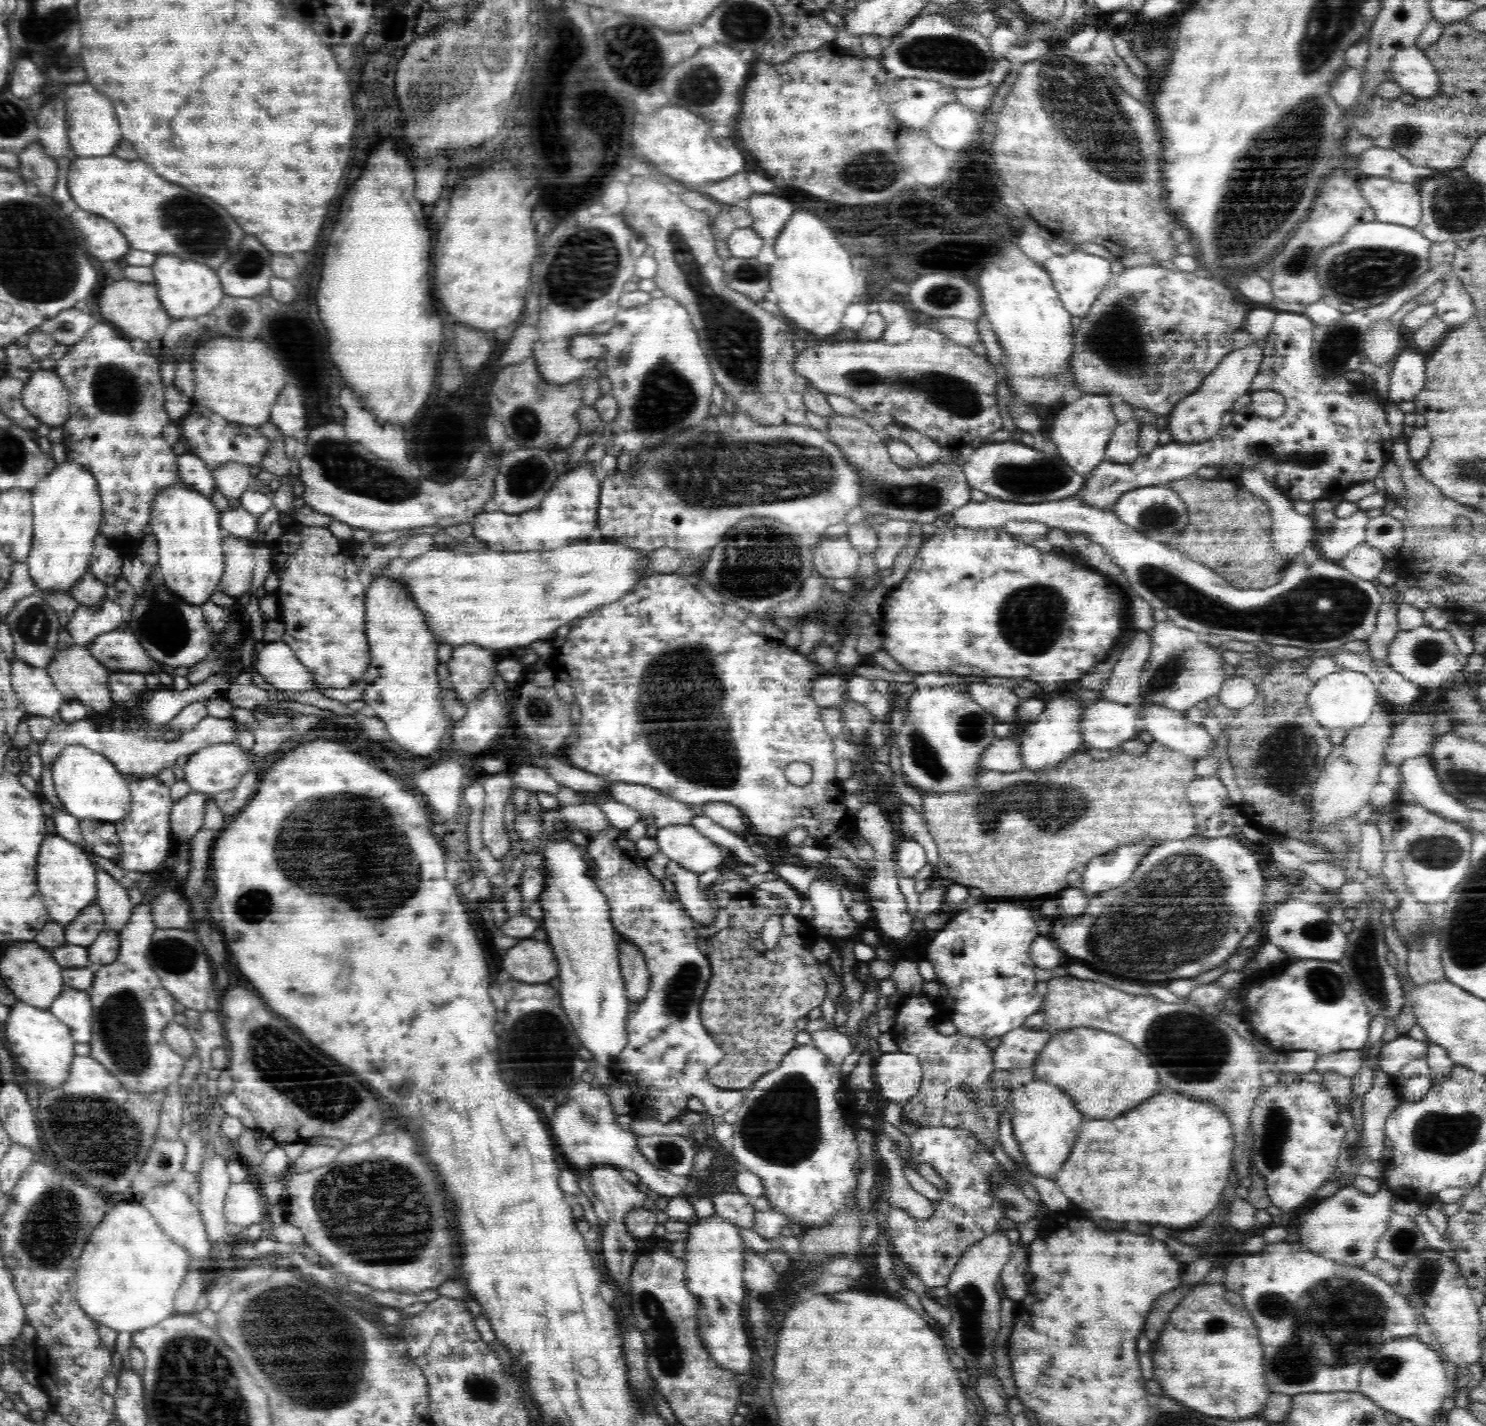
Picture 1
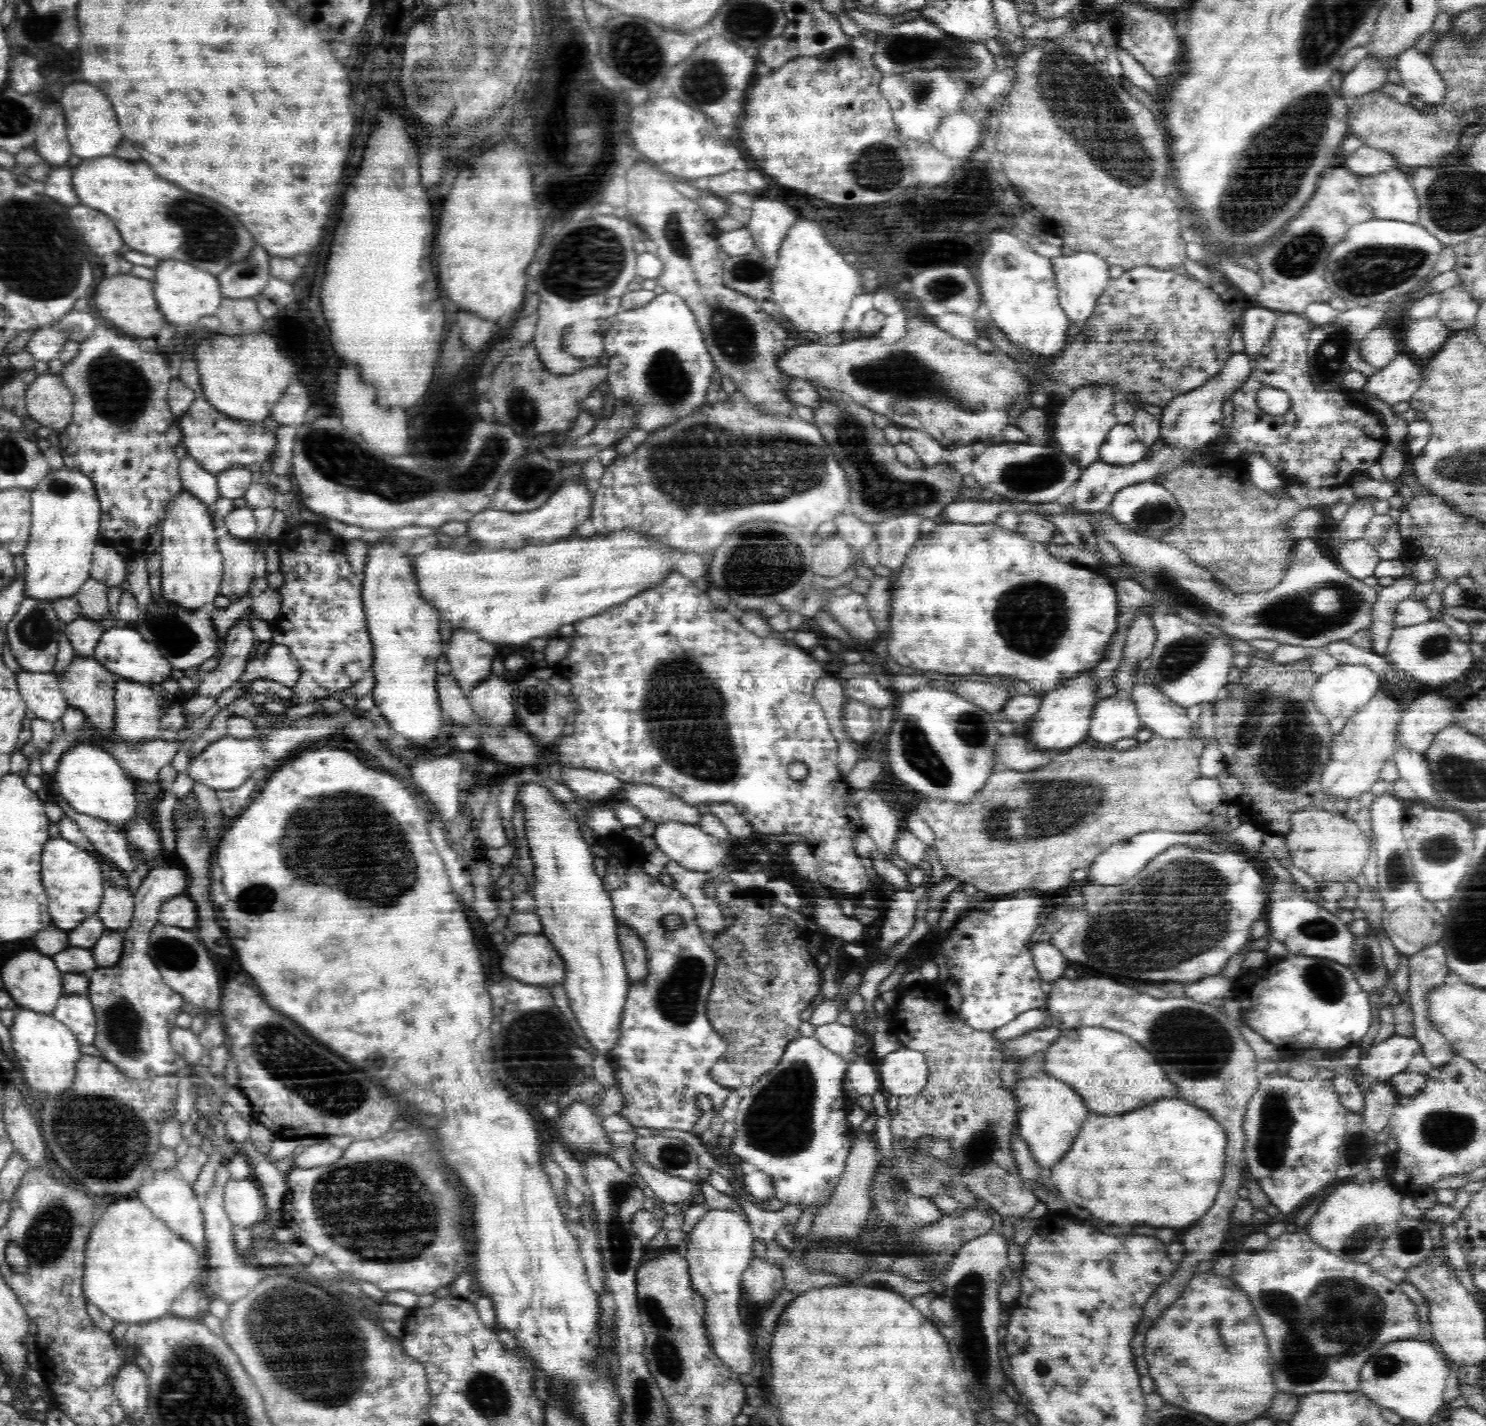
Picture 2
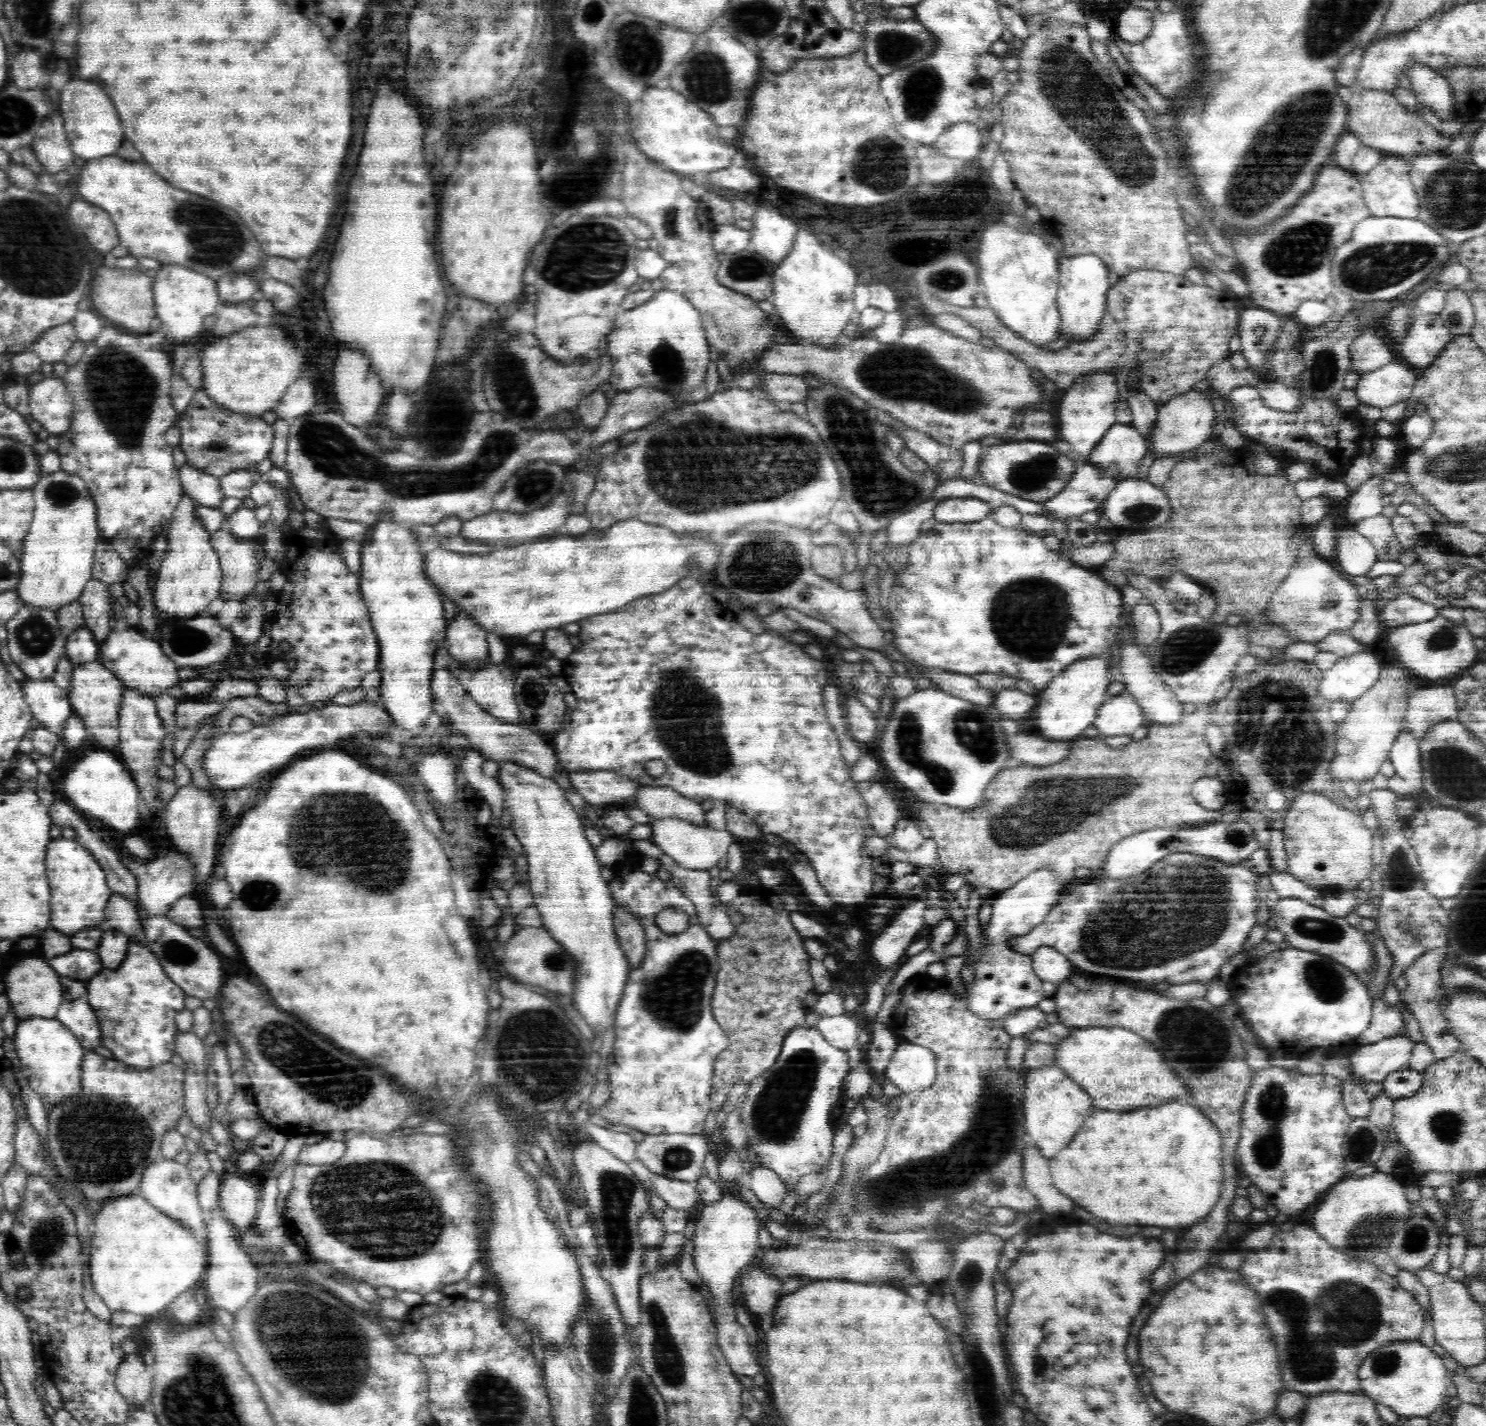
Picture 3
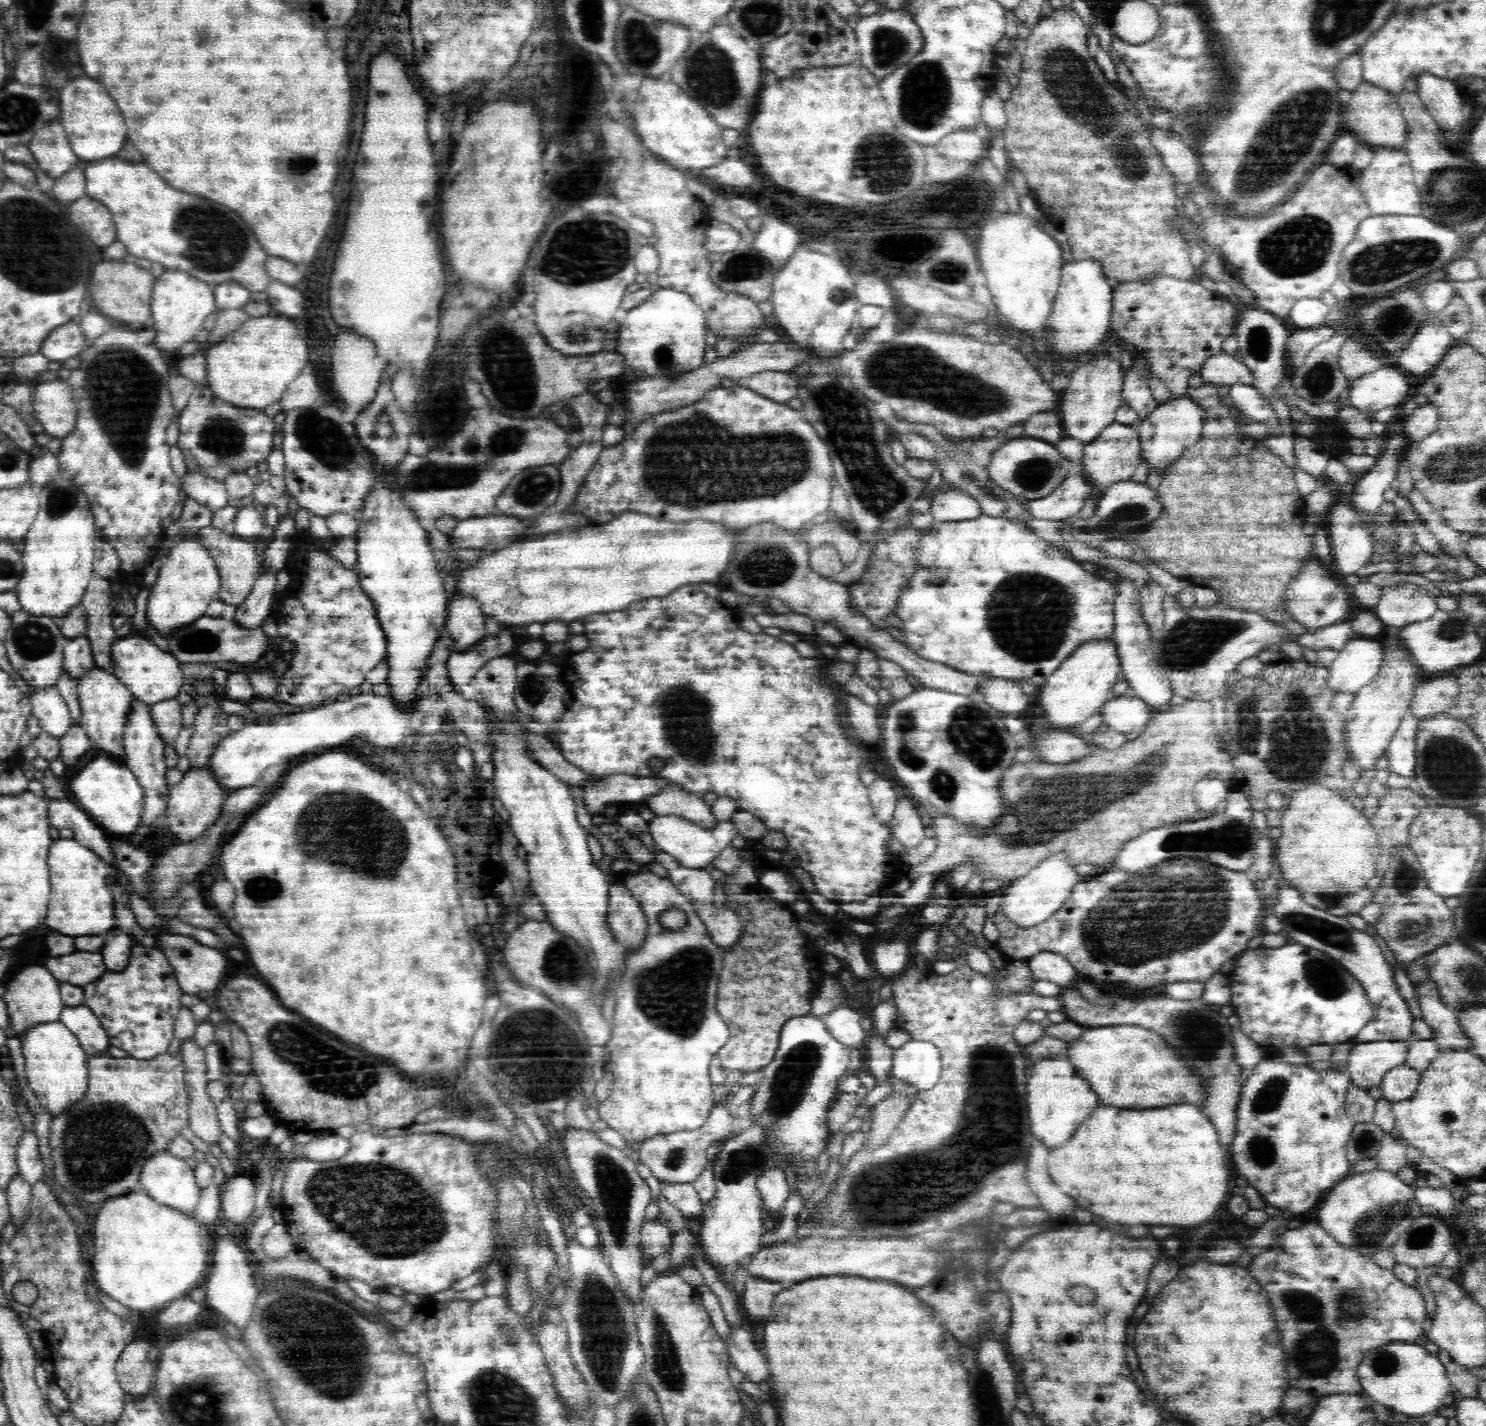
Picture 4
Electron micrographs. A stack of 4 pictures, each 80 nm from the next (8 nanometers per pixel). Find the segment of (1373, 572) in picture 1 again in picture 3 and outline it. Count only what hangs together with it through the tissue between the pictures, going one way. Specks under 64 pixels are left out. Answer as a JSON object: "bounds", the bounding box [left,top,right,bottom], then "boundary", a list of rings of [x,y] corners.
{"bounds":[1336,519,1378,576],"boundary":[[[1338,519],[1340,536],[1337,539],[1336,560],[1346,574],[1366,576],[1378,561],[1376,550],[1370,540],[1360,535],[1353,526],[1346,526]]]}

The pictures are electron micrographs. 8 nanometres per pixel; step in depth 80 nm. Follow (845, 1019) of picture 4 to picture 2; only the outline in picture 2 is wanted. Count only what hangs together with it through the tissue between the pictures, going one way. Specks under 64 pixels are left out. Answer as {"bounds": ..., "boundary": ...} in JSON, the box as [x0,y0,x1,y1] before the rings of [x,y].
{"bounds":[814,1022,860,1058],"boundary":[[[838,1022],[818,1026],[815,1031],[814,1036],[822,1046],[844,1058],[849,1057],[855,1047],[854,1042],[860,1039],[860,1032],[856,1028]]]}

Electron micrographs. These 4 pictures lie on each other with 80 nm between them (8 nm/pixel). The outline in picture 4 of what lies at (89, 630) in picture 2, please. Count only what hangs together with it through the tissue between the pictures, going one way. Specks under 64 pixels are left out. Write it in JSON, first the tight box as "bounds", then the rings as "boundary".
{"bounds":[63,634,95,682],"boundary":[[[85,634],[69,639],[64,647],[63,664],[68,675],[76,682],[85,672],[95,667],[92,647]]]}

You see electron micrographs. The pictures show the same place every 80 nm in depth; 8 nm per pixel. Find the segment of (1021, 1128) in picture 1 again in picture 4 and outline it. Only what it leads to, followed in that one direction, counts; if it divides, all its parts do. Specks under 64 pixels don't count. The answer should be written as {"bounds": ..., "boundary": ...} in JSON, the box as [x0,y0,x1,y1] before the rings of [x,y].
{"bounds":[1026,1054,1100,1148],"boundary":[[[1064,1054],[1029,1066],[1026,1090],[1030,1131],[1048,1148],[1068,1142],[1078,1126],[1100,1106],[1099,1096],[1068,1063]]]}

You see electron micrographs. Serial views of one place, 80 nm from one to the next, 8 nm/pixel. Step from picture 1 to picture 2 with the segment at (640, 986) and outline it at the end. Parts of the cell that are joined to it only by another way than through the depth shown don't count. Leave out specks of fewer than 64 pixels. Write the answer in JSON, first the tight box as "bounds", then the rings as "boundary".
{"bounds":[617,924,648,985],"boundary":[[[617,924],[617,929],[619,945],[630,985],[635,985],[636,982],[640,981],[642,983],[648,974],[647,952],[644,941],[639,939],[635,930],[623,924]]]}

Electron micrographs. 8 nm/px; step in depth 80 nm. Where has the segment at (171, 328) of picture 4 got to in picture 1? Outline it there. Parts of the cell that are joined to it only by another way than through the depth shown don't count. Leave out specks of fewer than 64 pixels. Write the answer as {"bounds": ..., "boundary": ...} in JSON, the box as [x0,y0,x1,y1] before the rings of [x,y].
{"bounds":[151,253,225,320],"boundary":[[[168,253],[166,255],[158,254],[151,267],[158,299],[173,320],[197,318],[211,313],[225,297],[217,272],[208,265],[194,262],[194,260],[182,260],[176,255]]]}

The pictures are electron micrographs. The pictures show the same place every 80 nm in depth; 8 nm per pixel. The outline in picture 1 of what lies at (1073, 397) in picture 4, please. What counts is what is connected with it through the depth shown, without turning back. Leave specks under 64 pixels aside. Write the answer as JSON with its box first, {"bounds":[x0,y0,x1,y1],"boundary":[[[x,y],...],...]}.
{"bounds":[1050,393,1119,475],"boundary":[[[1084,393],[1079,399],[1068,403],[1052,424],[1050,440],[1057,446],[1056,456],[1061,456],[1074,472],[1088,475],[1098,464],[1107,460],[1106,446],[1119,423],[1108,394]]]}

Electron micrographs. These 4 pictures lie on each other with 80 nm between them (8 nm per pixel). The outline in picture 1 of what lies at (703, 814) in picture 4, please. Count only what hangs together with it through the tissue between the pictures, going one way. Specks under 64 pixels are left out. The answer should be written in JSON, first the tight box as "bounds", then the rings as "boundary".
{"bounds":[609,782,695,829],"boundary":[[[616,782],[609,786],[609,791],[615,801],[636,810],[658,829],[668,825],[689,824],[695,815],[690,806],[674,800],[657,788]]]}

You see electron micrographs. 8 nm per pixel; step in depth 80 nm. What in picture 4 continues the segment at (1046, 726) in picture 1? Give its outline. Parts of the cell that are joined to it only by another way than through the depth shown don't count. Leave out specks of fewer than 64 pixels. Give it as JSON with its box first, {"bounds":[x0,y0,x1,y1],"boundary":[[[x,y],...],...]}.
{"bounds":[1040,640,1121,732],"boundary":[[[1088,640],[1057,668],[1042,685],[1040,706],[1042,717],[1054,731],[1073,732],[1074,728],[1100,711],[1111,697],[1110,693],[1120,678],[1121,663],[1113,640]]]}

